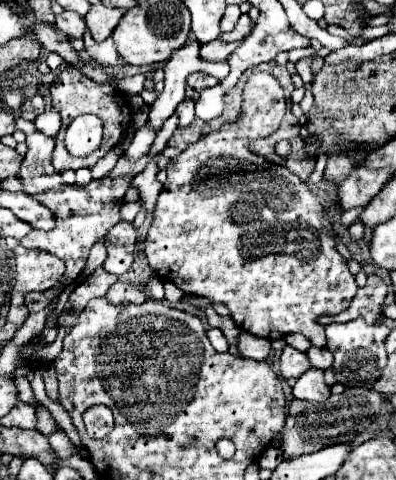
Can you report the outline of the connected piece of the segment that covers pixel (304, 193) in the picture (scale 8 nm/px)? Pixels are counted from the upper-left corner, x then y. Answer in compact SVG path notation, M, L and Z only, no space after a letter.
M255 72L249 76L249 80L245 82L245 88L243 88L243 104L241 104L241 114L237 118L237 122L233 124L225 124L205 136L199 138L199 142L191 144L187 150L183 150L179 156L171 158L169 164L167 164L167 182L163 186L163 192L159 194L159 200L157 200L157 210L153 212L153 222L151 222L151 228L149 228L149 234L145 238L145 256L149 260L149 266L163 278L163 280L169 280L173 282L183 294L199 294L199 296L205 296L209 300L217 300L217 302L225 302L227 308L229 308L229 314L231 318L235 320L235 324L239 328L243 328L245 332L249 334L255 334L255 336L261 336L261 338L267 338L267 340L277 340L277 338L283 338L287 334L303 334L311 340L313 346L317 348L323 348L325 346L325 328L317 322L317 318L321 316L335 316L339 312L343 312L353 296L357 294L357 284L355 284L355 278L353 274L349 272L347 268L347 262L343 260L343 256L337 252L335 248L335 232L333 232L333 220L331 216L327 216L327 210L325 206L319 202L319 198L307 188L307 184L293 172L289 172L287 168L283 166L277 166L277 164L271 164L267 162L265 158L253 154L249 150L249 142L255 140L255 138L263 138L263 136L269 136L274 133L280 126L281 120L283 120L286 112L285 94L279 80L269 74L269 72Z

